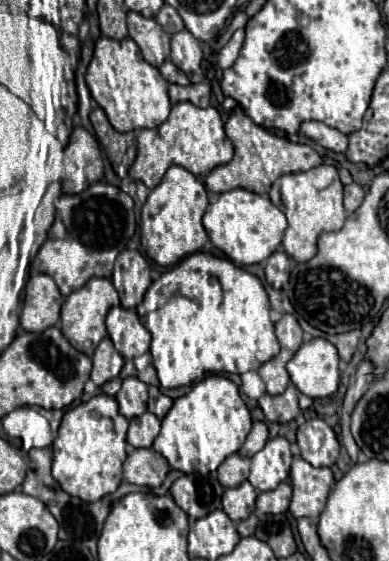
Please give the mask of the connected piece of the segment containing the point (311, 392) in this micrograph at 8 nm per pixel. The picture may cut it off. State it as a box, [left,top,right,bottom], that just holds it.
[287,338,339,398]

